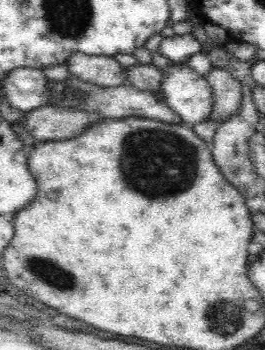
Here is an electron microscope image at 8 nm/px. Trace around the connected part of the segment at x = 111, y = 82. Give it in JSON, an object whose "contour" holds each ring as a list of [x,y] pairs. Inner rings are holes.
{"contour":[[[75,52],[67,60],[67,70],[71,76],[97,86],[113,88],[113,86],[127,84],[125,68],[121,68],[119,62],[109,56],[87,56]]]}

